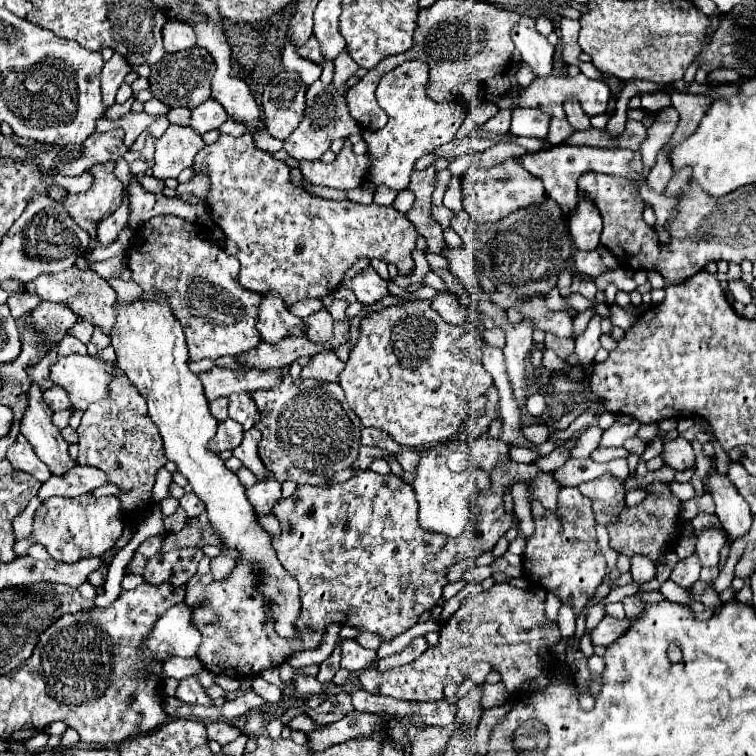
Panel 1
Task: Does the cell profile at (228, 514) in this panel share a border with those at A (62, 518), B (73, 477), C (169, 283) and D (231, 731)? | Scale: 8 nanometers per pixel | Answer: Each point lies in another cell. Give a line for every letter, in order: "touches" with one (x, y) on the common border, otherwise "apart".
A: apart
B: apart
C: touches (174, 316)
D: apart

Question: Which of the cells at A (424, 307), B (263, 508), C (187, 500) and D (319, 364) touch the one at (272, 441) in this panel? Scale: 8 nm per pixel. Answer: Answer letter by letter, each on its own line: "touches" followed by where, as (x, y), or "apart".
A: touches (349, 404)
B: touches (276, 479)
C: apart
D: touches (319, 379)

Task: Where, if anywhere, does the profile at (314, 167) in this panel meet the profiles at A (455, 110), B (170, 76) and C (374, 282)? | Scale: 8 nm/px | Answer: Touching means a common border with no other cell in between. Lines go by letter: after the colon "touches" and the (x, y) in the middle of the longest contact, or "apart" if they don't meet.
A: touches (369, 167)
B: apart
C: apart

